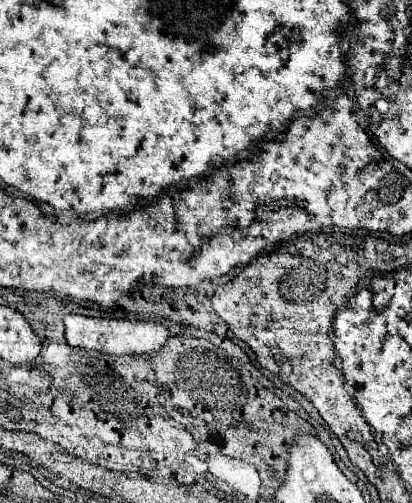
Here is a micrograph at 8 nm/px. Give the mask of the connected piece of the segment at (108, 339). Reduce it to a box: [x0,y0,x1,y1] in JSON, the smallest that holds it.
[64,314,170,356]

